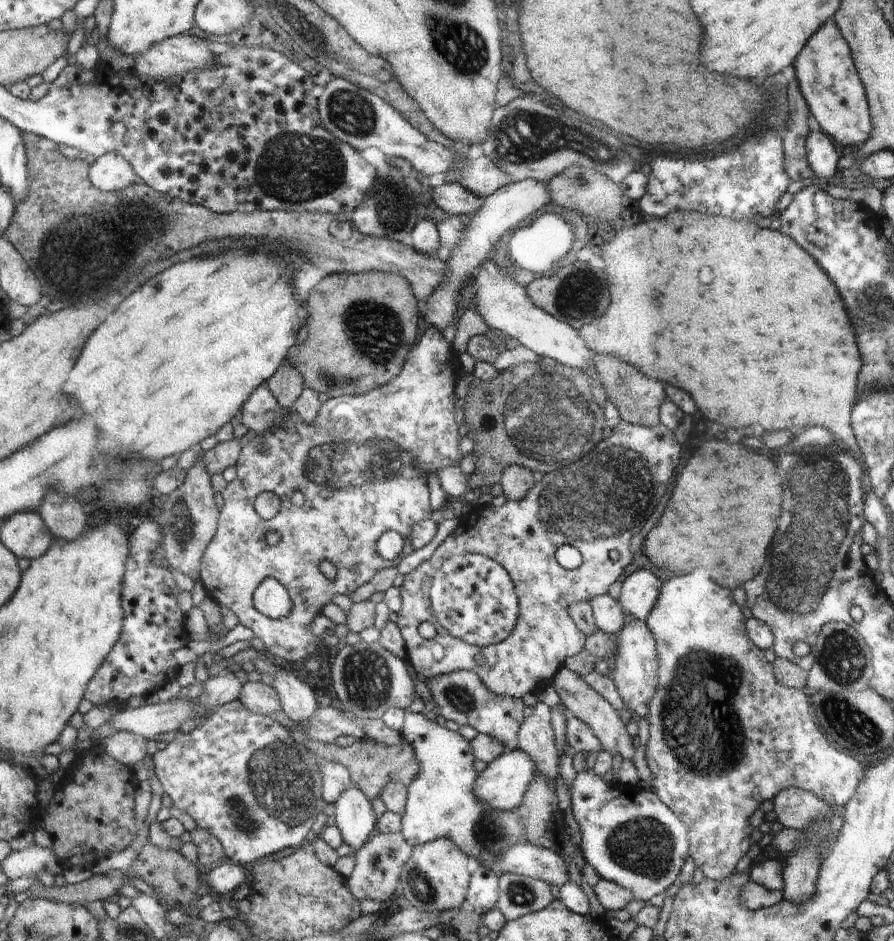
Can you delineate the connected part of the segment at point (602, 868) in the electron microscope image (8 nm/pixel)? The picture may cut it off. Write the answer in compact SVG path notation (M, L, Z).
M593 770L580 772L570 786L571 793L571 811L576 819L578 827L580 826L580 835L582 835L581 848L585 860L596 871L600 879L608 880L632 892L635 895L636 902L650 902L652 896L658 892L662 895L664 890L674 884L678 878L684 860L688 858L688 832L684 824L674 815L674 812L660 800L658 794L652 790L634 788L620 792L612 786L610 781L603 779L600 774Z

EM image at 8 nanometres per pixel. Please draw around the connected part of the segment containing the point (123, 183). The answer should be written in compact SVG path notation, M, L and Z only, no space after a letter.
M115 151L96 159L91 166L91 180L104 191L120 191L140 181L132 164Z

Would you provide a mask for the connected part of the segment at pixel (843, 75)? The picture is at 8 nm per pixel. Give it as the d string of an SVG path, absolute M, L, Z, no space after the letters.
M834 18L808 40L793 65L796 79L809 112L828 137L840 150L862 146L870 138L874 126L871 124L870 106L867 102L866 86L855 68L851 48L840 33Z

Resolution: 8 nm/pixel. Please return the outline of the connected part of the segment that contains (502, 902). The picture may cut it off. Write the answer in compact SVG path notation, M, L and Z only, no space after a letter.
M502 873L498 876L499 896L495 907L511 922L546 909L554 902L550 884L525 875Z

